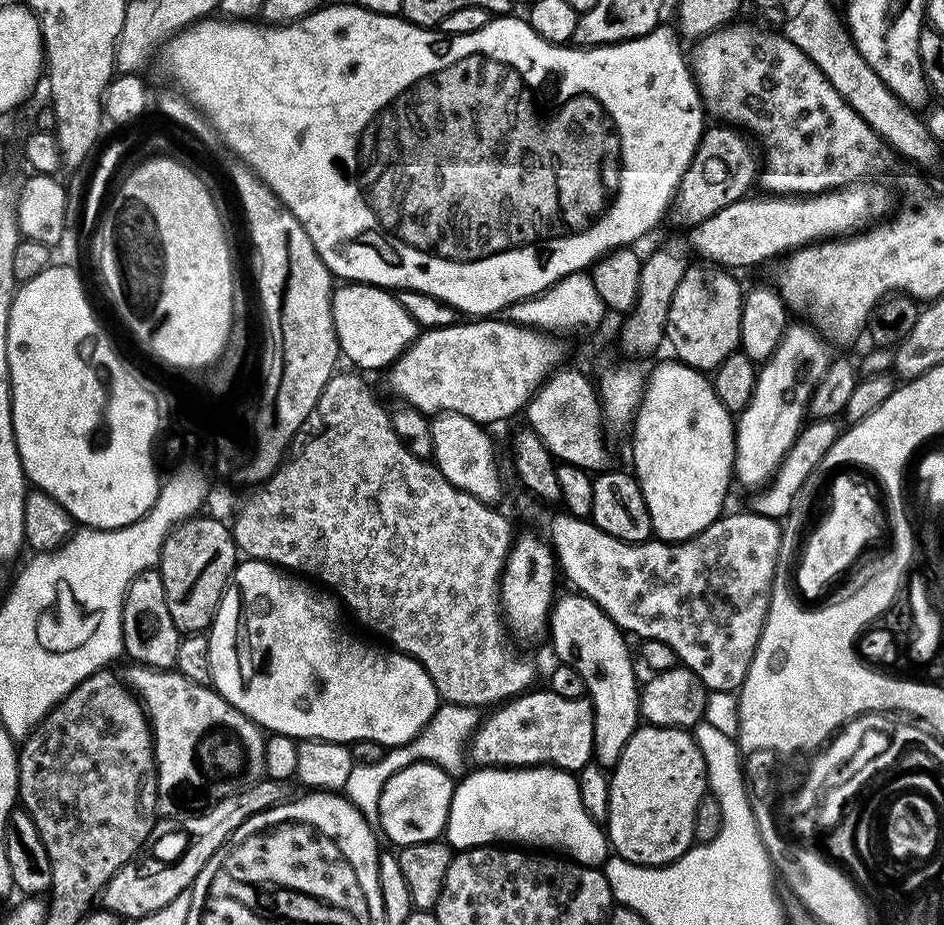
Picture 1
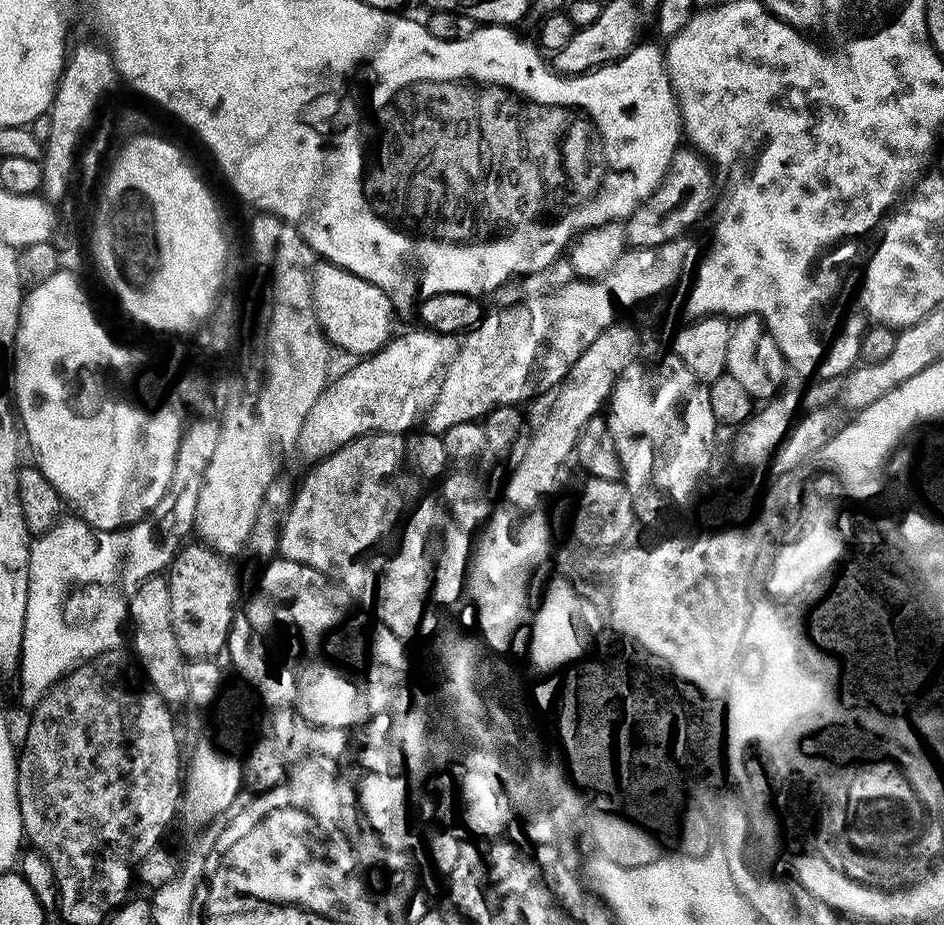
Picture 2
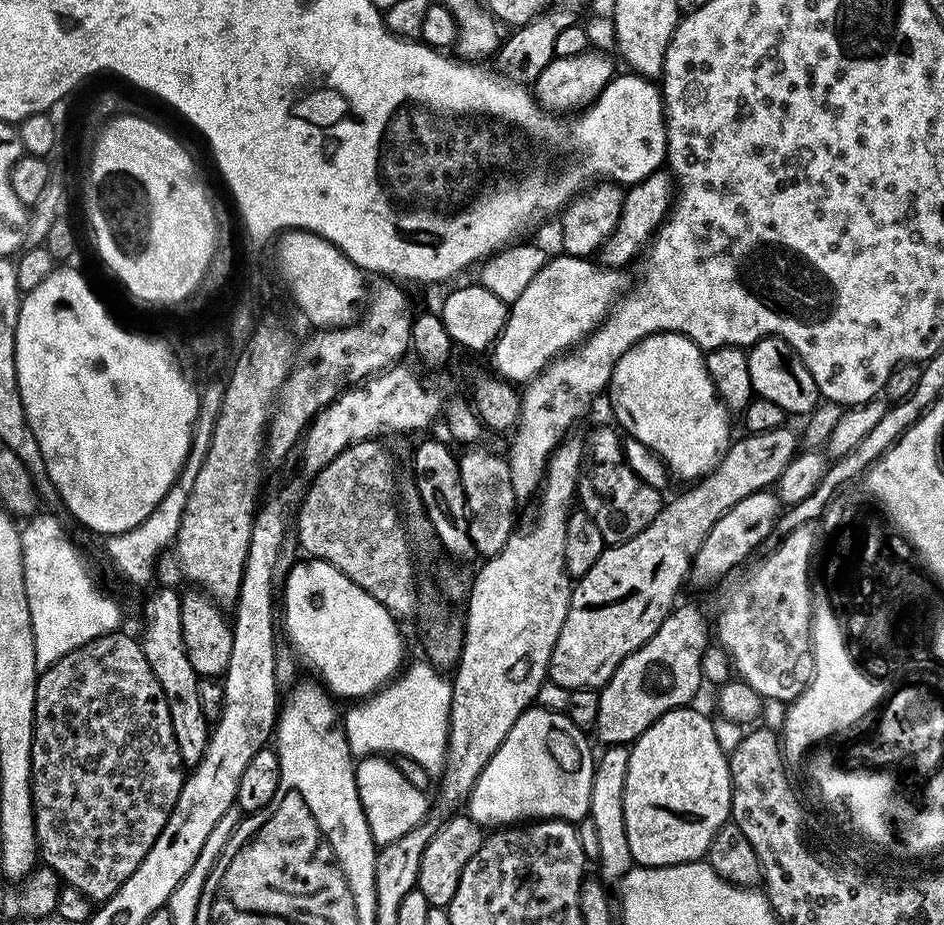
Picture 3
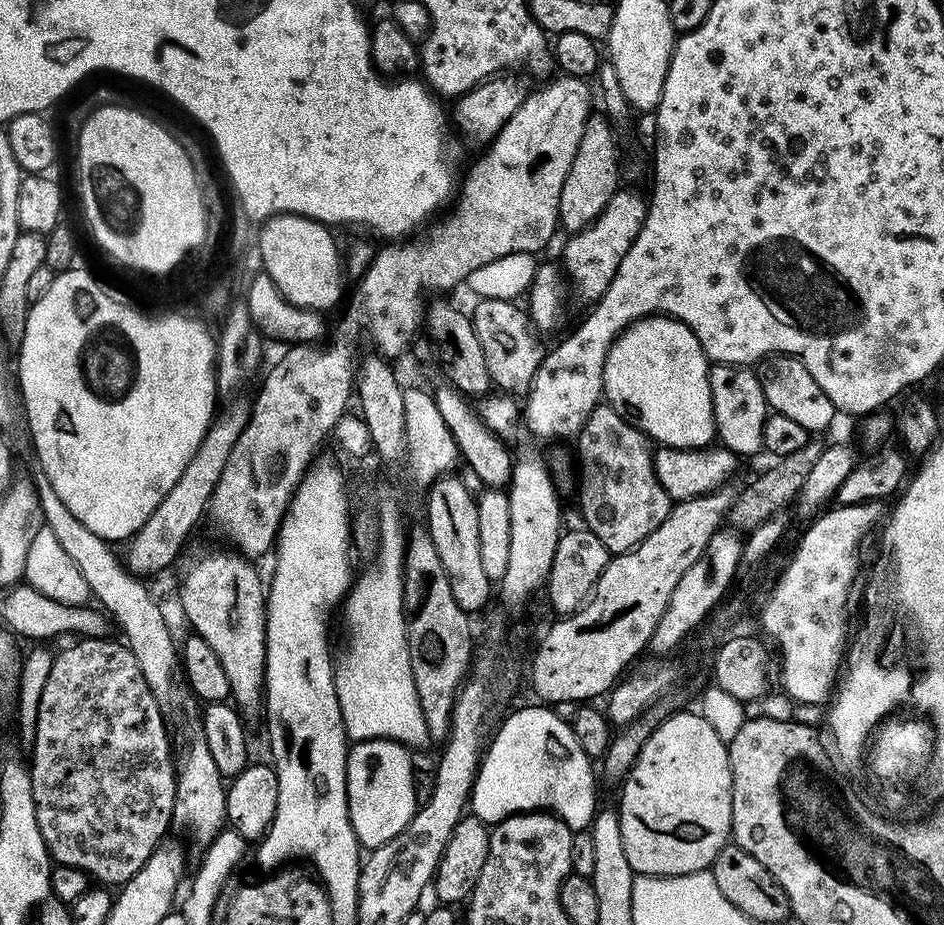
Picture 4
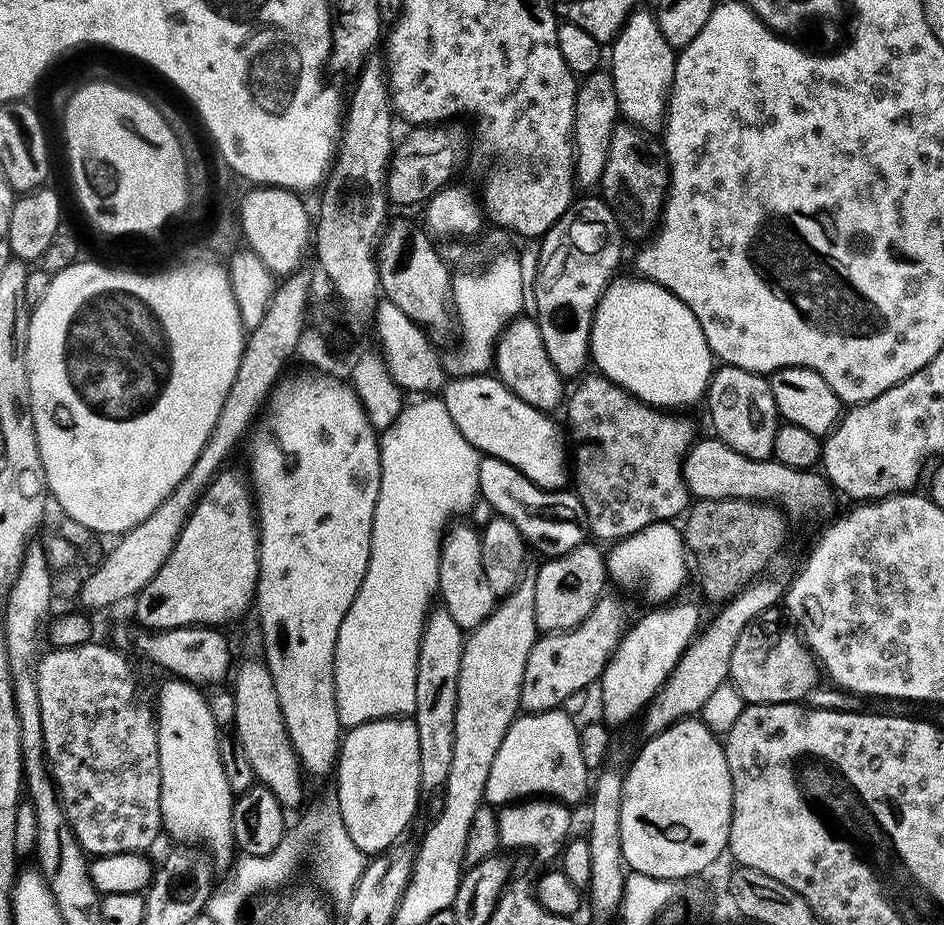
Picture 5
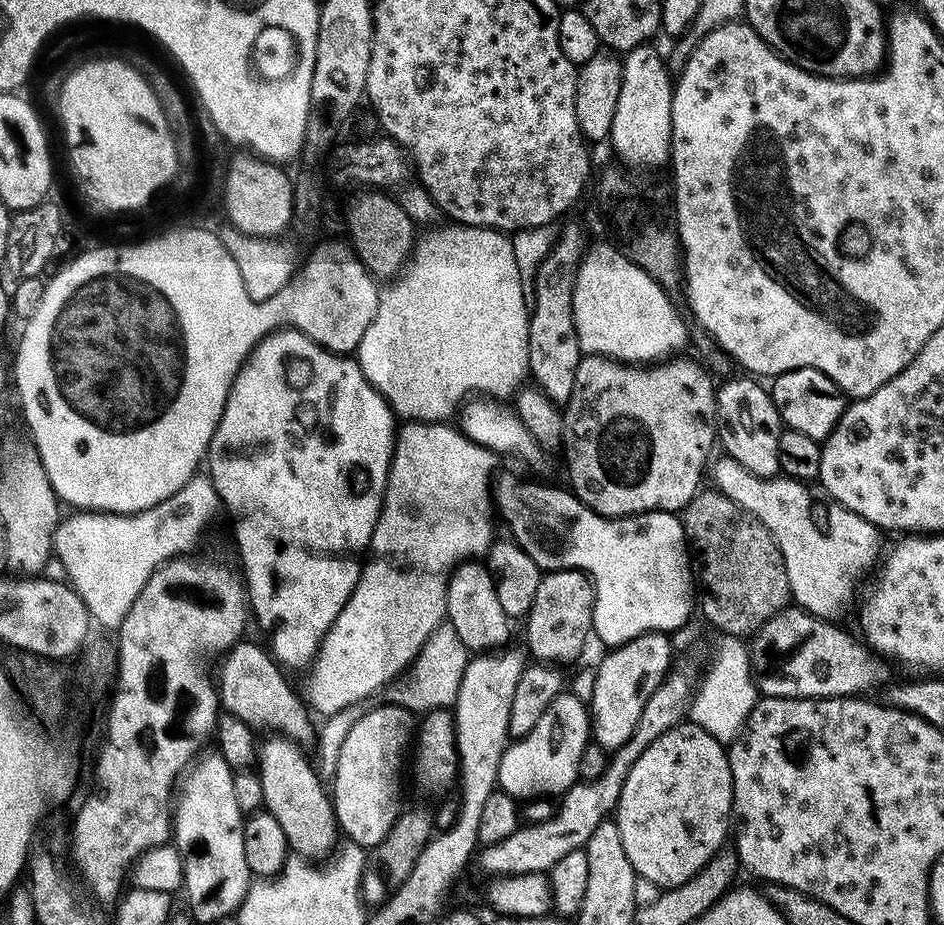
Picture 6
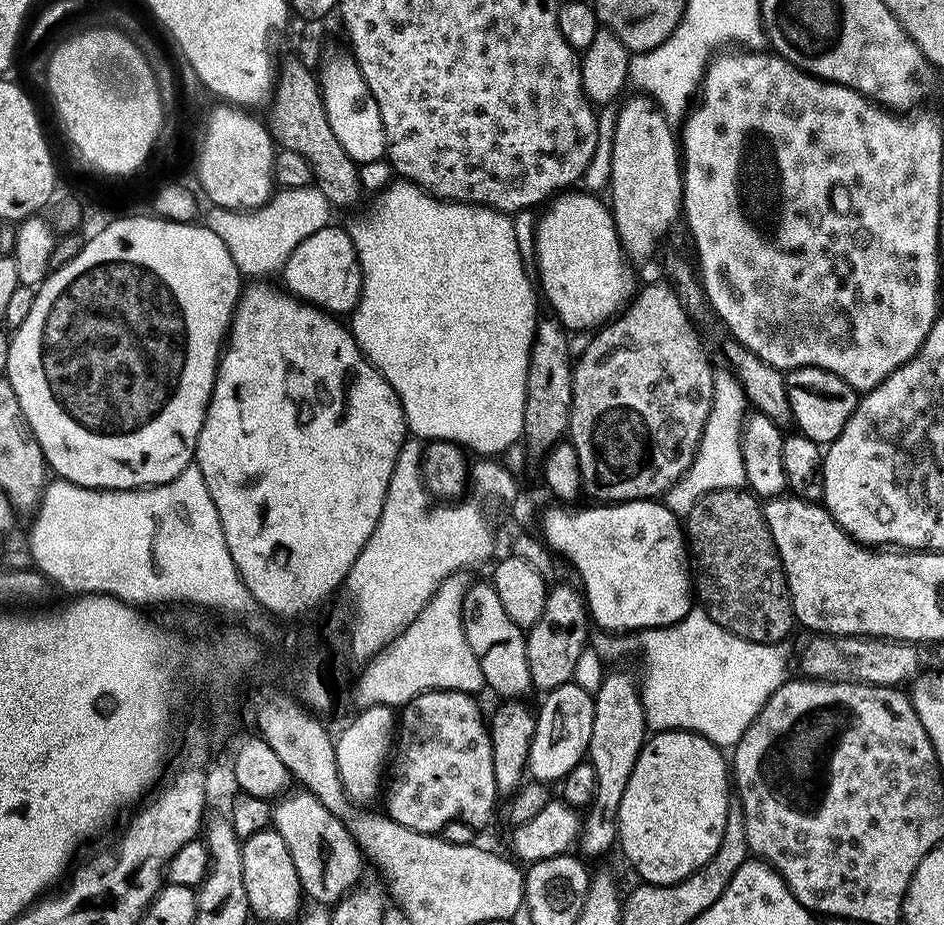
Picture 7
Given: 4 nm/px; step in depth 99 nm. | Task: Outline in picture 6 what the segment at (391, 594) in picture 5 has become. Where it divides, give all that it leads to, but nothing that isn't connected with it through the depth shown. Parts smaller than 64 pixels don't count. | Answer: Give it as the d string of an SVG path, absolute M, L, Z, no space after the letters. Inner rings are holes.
M413 420L399 425L396 433L396 449L392 452L392 464L388 467L388 485L384 491L384 505L380 507L380 517L372 535L370 555L363 561L360 577L346 602L346 606L342 606L342 614L338 614L338 618L334 618L330 630L324 635L320 649L317 650L316 657L312 659L312 663L306 672L308 677L304 680L302 696L306 701L307 707L309 709L313 708L313 710L311 709L313 713L321 712L321 717L325 718L332 714L337 714L338 710L342 710L351 704L362 704L366 701L367 696L374 695L376 691L377 695L409 667L431 634L434 633L437 627L445 623L446 590L448 589L449 572L465 558L483 557L494 543L494 535L492 536L494 501L490 485L494 479L494 473L497 471L497 453L469 440L459 427L453 426L451 428L452 426L448 422L429 422L427 420Z

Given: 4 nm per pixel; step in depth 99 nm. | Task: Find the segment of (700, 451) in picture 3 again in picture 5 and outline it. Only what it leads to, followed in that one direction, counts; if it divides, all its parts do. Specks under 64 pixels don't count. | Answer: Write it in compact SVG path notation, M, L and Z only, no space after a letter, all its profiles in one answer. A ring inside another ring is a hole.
M635 278L636 280L613 279L604 291L604 296L600 299L596 311L592 318L592 343L590 345L590 360L595 371L604 376L607 380L613 380L615 384L625 388L631 396L636 396L646 404L651 404L661 410L676 410L679 404L692 404L695 400L703 401L708 391L708 382L712 379L714 371L714 357L710 346L706 342L706 334L702 334L702 326L698 326L698 318L685 306L682 301L670 290L666 290L661 284L654 283L653 280Z

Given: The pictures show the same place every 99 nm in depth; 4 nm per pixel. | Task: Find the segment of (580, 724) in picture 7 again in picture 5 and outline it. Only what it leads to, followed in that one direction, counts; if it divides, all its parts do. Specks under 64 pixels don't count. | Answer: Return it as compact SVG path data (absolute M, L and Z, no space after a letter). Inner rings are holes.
M564 710L534 712L517 715L516 721L506 730L490 778L486 778L485 801L492 806L507 806L525 798L555 798L569 806L576 806L590 792L590 769L582 762L578 750L578 724Z

